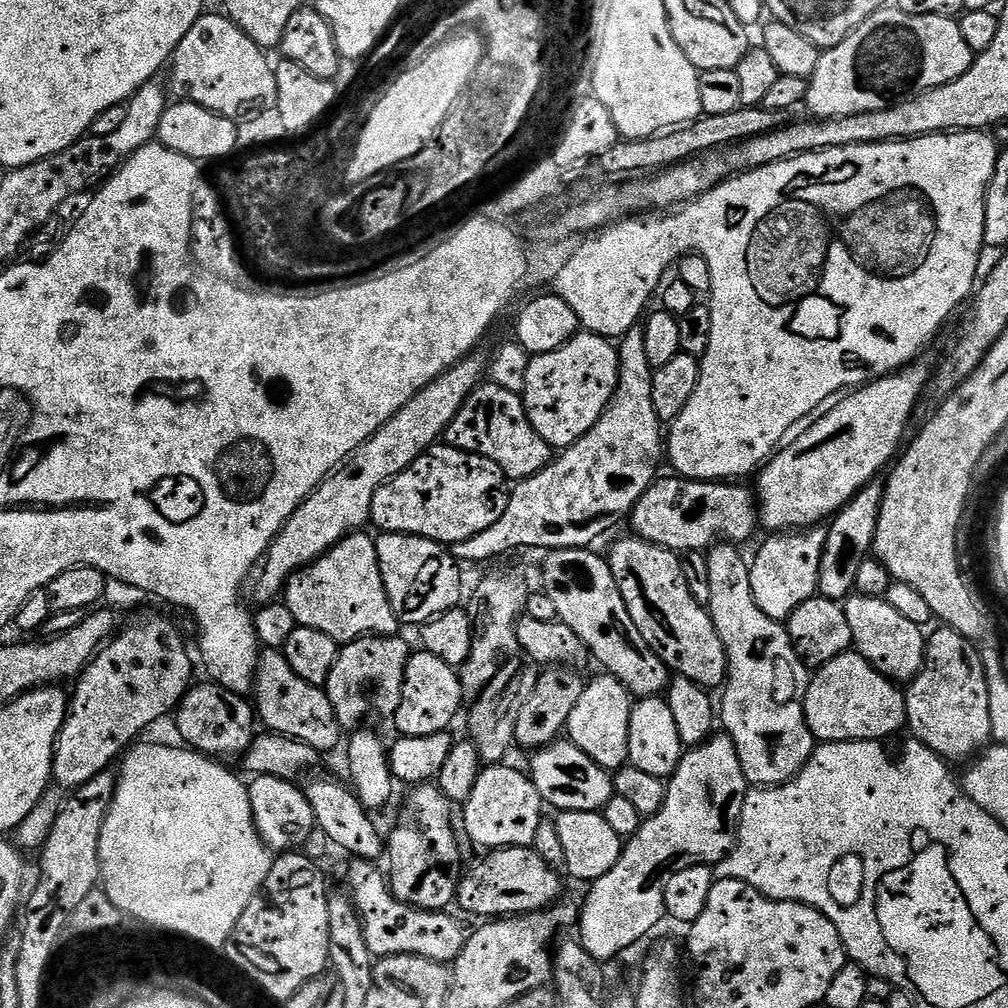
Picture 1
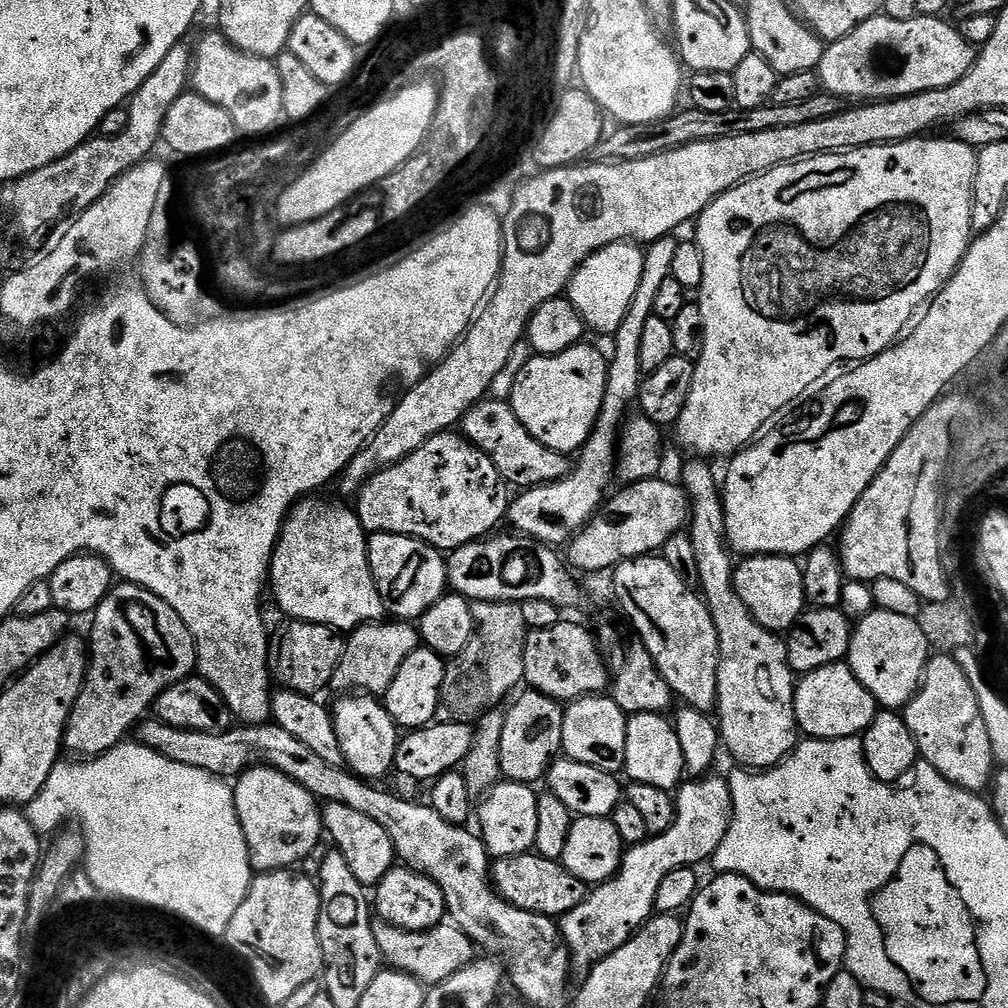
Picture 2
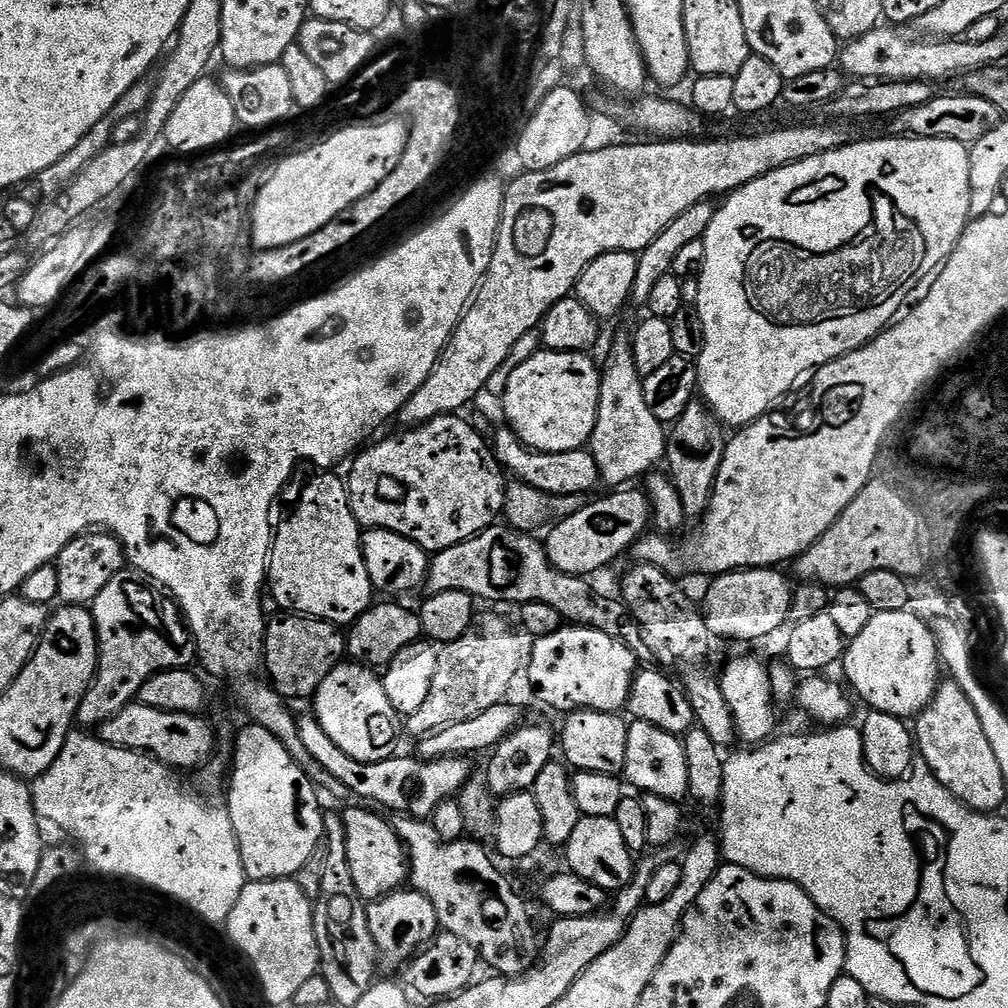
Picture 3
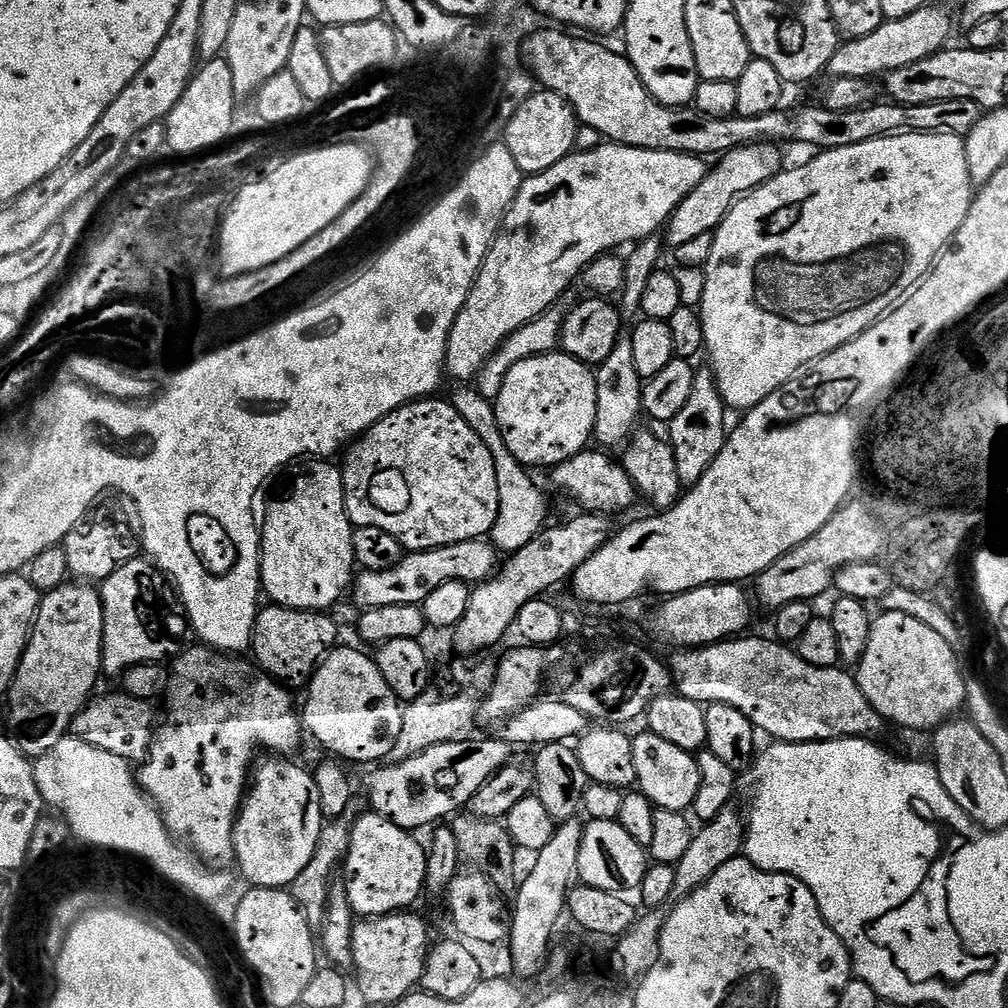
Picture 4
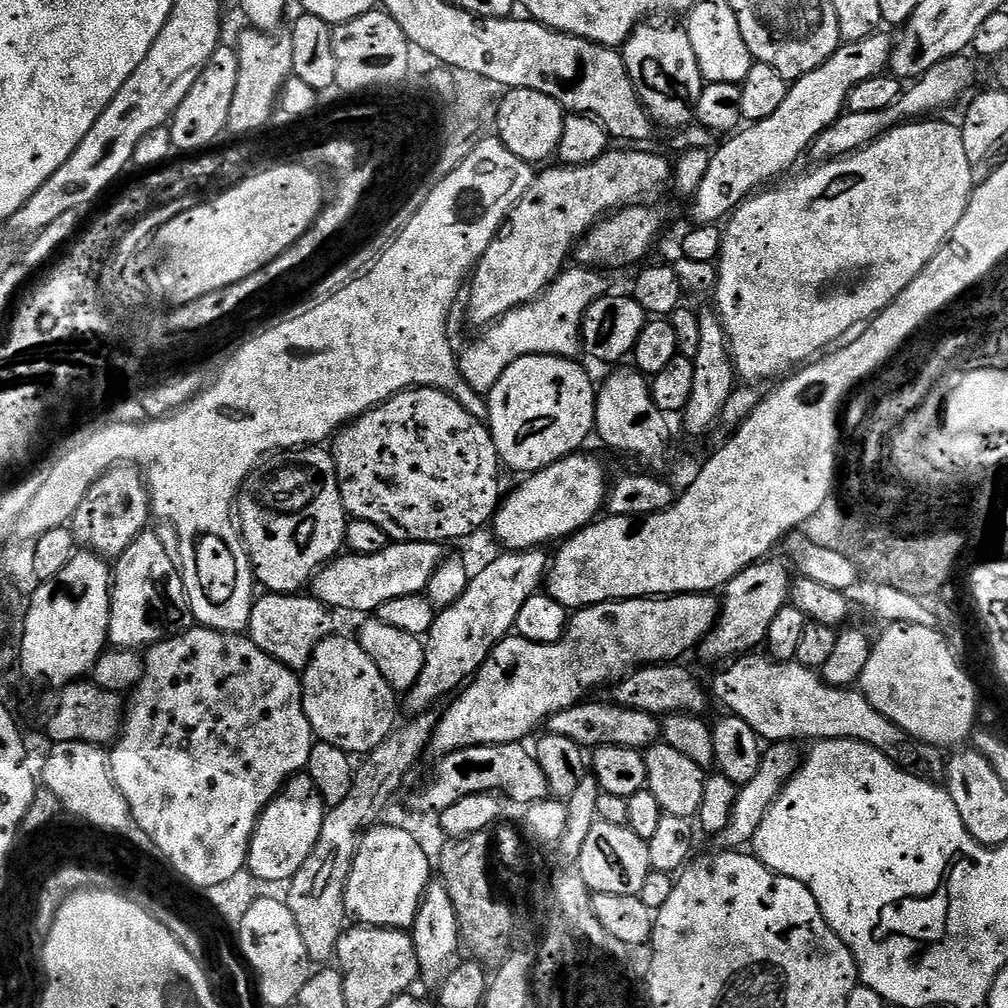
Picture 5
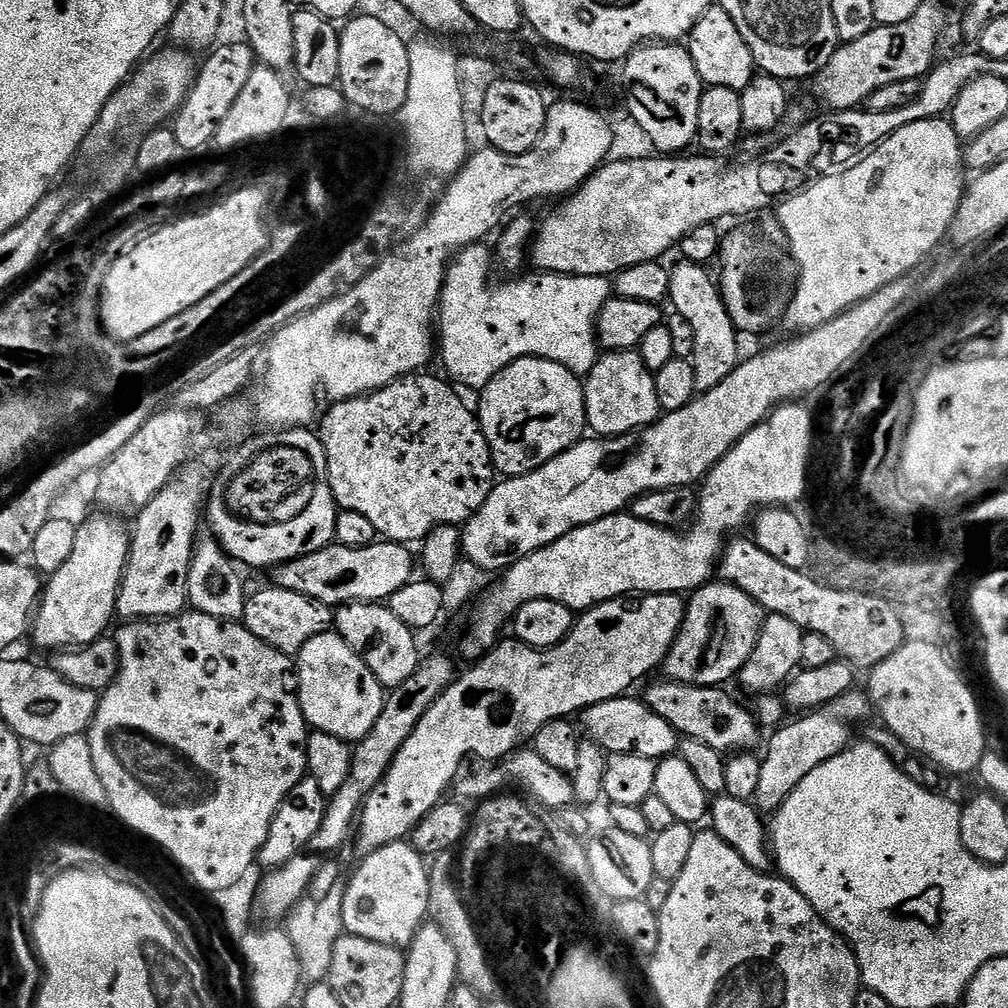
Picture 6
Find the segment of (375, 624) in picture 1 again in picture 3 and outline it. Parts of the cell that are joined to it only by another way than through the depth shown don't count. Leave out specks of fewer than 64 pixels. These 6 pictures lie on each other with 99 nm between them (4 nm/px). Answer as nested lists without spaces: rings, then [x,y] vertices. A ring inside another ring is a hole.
[[[347,500],[344,503],[344,520],[324,520],[324,532],[318,536],[310,522],[302,522],[302,528],[277,525],[274,530],[272,554],[268,561],[267,591],[272,591],[277,609],[288,614],[313,616],[316,620],[328,620],[337,626],[351,626],[374,603],[374,589],[362,554],[362,526],[356,521],[354,510]]]

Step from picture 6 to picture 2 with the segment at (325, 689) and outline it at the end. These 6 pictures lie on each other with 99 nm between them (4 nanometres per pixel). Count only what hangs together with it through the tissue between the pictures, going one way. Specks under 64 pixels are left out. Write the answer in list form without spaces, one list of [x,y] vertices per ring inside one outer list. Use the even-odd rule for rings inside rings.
[[[368,694],[345,696],[348,697],[338,701],[336,708],[331,709],[338,742],[344,755],[344,764],[369,782],[379,781],[379,776],[386,775],[388,771],[391,773],[396,763],[397,726],[379,699]]]

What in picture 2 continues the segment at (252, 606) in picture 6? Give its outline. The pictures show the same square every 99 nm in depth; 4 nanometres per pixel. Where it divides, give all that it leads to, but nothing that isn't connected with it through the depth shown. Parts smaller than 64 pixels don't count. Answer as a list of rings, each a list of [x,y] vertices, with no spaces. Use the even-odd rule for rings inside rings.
[[[292,620],[280,634],[280,645],[274,648],[275,679],[277,676],[285,689],[294,692],[320,694],[316,692],[322,691],[324,687],[327,689],[344,653],[345,637],[330,626],[305,620]]]

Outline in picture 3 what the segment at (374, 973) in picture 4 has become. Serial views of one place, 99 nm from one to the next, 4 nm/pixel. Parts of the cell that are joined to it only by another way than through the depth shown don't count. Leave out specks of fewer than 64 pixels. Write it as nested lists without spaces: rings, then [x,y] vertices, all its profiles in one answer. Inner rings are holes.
[[[401,890],[373,900],[368,904],[368,929],[376,943],[381,961],[388,964],[407,965],[408,961],[429,942],[436,939],[440,923],[434,912],[434,902],[415,890]]]

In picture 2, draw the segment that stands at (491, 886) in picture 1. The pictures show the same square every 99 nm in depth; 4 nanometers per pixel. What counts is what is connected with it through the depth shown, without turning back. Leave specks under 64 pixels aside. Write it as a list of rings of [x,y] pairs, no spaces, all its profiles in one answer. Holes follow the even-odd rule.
[[[539,854],[502,856],[491,865],[492,887],[507,902],[540,916],[563,918],[574,906],[581,904],[590,891],[589,885],[574,878],[558,860],[547,860]]]

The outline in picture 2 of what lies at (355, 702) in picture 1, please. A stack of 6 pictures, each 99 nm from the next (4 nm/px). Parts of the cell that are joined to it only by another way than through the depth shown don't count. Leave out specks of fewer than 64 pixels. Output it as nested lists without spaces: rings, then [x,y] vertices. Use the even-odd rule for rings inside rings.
[[[385,618],[379,622],[373,622],[371,624],[361,624],[359,628],[353,628],[347,633],[346,639],[344,641],[344,653],[342,658],[338,662],[336,667],[336,673],[332,676],[331,687],[335,688],[348,688],[344,690],[355,690],[360,694],[383,694],[388,691],[390,682],[394,682],[394,674],[398,674],[398,666],[402,666],[402,662],[406,662],[406,658],[410,658],[410,654],[414,654],[414,650],[421,647],[422,641],[420,638],[420,629],[415,623],[405,622],[403,620],[398,620],[395,618]]]

